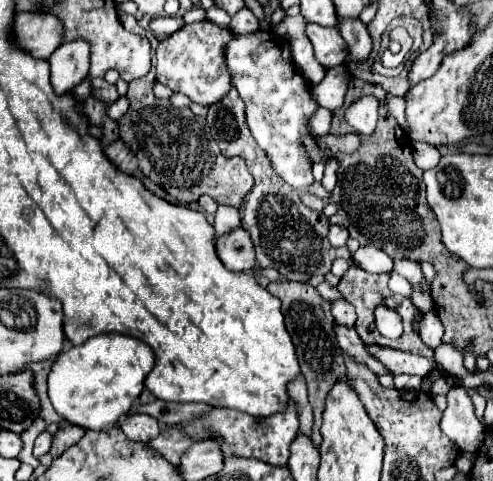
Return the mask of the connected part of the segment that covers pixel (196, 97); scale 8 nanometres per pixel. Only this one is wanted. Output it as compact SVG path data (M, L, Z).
M210 20L186 24L168 38L160 40L156 50L156 78L174 92L186 94L192 102L212 106L220 102L232 88L232 76L226 66L226 46L234 40L234 32L220 28Z

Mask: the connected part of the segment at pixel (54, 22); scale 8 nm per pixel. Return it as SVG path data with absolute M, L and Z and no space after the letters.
M18 12L14 20L14 34L24 50L30 50L34 58L44 60L48 60L64 42L64 26L60 18L50 12Z

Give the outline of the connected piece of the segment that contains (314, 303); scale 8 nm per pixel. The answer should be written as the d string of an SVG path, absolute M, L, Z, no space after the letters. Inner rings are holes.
M278 280L268 284L270 294L280 298L282 302L282 314L286 320L286 330L292 338L292 344L296 348L298 364L302 374L306 376L308 384L308 400L314 408L314 426L312 426L312 442L320 446L320 424L322 424L322 412L324 412L324 400L326 394L332 390L336 382L340 382L342 376L346 376L346 364L342 356L342 348L338 346L336 332L334 332L334 318L330 312L330 302L324 300L318 290L312 284L306 282L290 282L290 280Z

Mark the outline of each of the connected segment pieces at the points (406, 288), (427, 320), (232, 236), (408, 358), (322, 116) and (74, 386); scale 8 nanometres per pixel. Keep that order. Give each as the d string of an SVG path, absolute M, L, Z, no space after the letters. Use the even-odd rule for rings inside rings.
M392 272L390 276L392 276L392 278L390 278L390 290L392 290L394 294L402 294L402 296L410 298L410 294L412 294L412 290L410 290L410 282L408 282L404 276L396 274L396 272Z
M434 310L424 314L424 320L420 322L420 338L426 342L426 346L430 348L438 348L442 344L442 336L444 336L444 324L438 318L438 314Z
M234 228L232 232L226 232L224 236L220 236L216 240L216 250L222 264L228 270L250 272L252 266L256 264L250 232L244 228Z
M368 346L368 352L376 356L380 362L386 364L386 368L392 374L414 374L414 376L426 376L432 368L434 362L426 360L422 356L402 352L402 350L392 350L392 348L378 348L378 346Z
M318 108L316 114L310 120L310 132L314 138L320 138L324 134L330 132L330 124L332 124L332 112L326 108Z
M116 332L92 336L82 346L72 346L58 354L48 374L48 396L66 422L84 430L104 430L128 414L152 366L154 358L148 344Z

